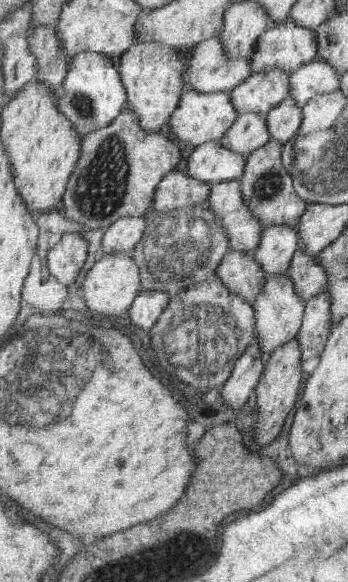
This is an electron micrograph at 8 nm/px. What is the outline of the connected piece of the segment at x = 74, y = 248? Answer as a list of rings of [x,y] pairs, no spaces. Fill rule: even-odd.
[[[81,231],[64,234],[59,242],[50,249],[49,272],[58,282],[66,287],[74,284],[86,264],[88,258],[88,242]]]

